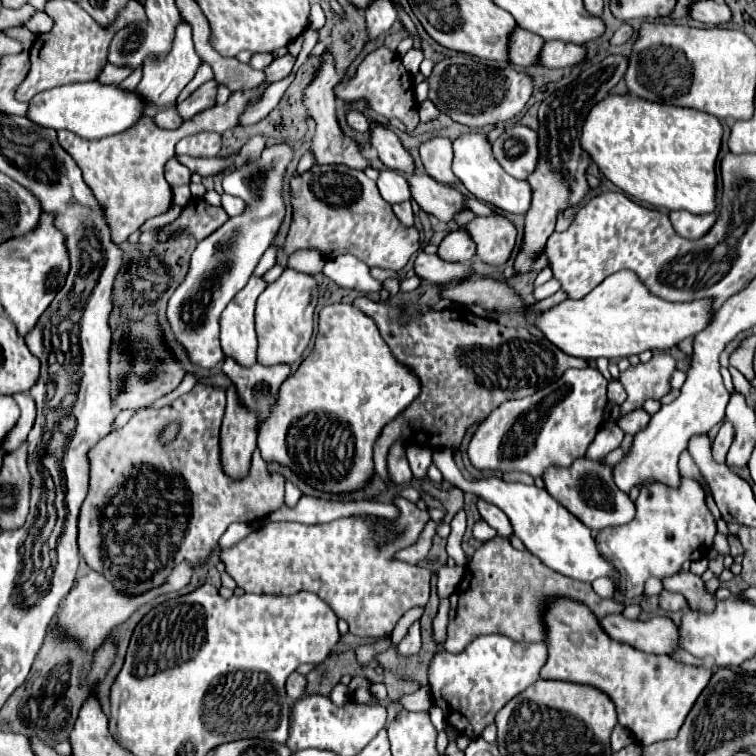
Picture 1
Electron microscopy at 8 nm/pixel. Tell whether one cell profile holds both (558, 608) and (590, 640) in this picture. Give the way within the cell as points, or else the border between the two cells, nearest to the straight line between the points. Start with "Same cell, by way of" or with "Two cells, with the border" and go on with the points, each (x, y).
Same cell, by way of (575, 622)

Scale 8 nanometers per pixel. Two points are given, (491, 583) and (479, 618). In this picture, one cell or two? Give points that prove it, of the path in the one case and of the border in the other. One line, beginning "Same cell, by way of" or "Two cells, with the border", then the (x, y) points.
Same cell, by way of (476, 593)

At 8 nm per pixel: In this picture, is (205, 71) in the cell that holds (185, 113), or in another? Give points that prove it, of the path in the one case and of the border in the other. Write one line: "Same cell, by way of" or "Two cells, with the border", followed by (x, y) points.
Two cells, with the border (178, 104), (188, 99), (188, 96), (203, 83), (214, 78)

